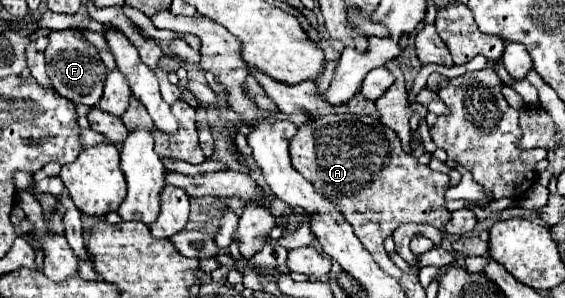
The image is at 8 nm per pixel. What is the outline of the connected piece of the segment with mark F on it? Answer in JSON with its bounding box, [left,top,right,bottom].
[44,29,106,107]

